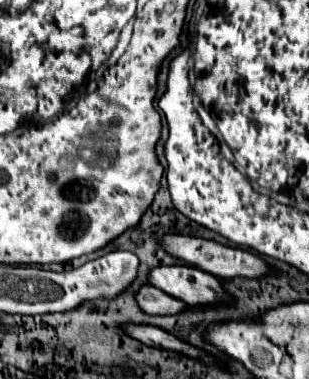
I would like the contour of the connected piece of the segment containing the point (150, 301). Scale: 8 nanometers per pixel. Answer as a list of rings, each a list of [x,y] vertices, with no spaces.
[[[143,286],[137,292],[137,302],[139,302],[141,310],[145,310],[147,314],[161,314],[161,316],[171,314],[171,316],[175,316],[175,314],[189,310],[189,304],[165,294],[163,290],[157,290],[155,286]]]

